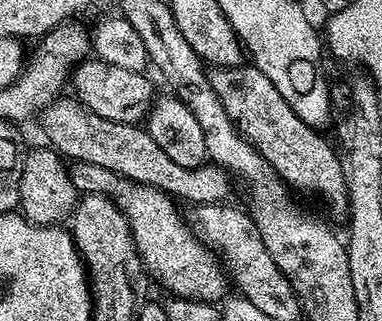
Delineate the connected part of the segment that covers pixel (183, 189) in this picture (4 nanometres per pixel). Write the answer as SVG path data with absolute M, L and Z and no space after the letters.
M59 98L44 109L40 117L45 143L67 161L92 162L92 166L104 166L117 176L131 180L133 184L152 186L166 192L175 201L187 200L190 206L199 204L221 204L229 201L231 177L217 166L203 166L194 169L172 162L168 155L154 141L145 127L124 122L108 122L92 114L77 99Z

